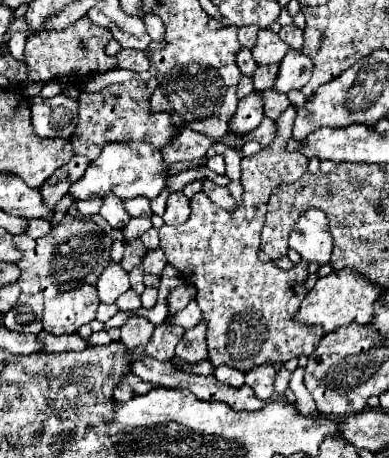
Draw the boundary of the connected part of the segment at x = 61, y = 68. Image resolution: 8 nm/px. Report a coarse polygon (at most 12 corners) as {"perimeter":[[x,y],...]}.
{"perimeter":[[83,17],[27,37],[29,79],[115,69],[111,31]]}

